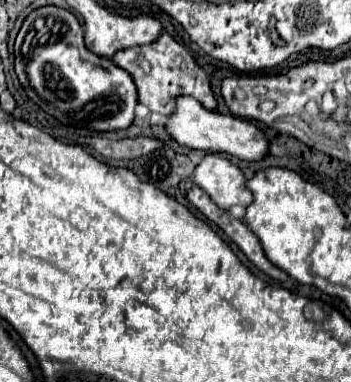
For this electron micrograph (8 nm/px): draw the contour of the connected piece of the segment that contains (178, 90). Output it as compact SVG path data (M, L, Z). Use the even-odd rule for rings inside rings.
M162 31L158 41L152 41L150 45L138 45L114 53L112 61L132 75L138 87L138 97L140 97L138 101L144 103L154 113L168 117L174 109L176 95L190 95L198 99L206 109L216 107L216 99L210 91L210 83L204 69L198 67L196 61L190 57L190 53L180 43L176 43L166 31Z

